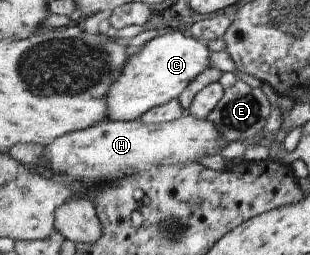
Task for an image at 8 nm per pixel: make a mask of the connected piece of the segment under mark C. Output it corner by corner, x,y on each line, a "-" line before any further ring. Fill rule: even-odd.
176,31
148,41
138,53
130,55
126,65
122,67
120,77
114,81
114,85
110,85
106,93
108,120
139,120
146,111
178,99
191,81
204,69
211,67
212,51
206,44

